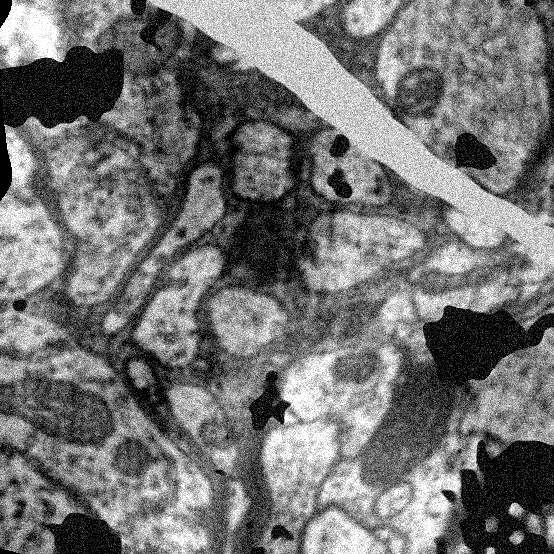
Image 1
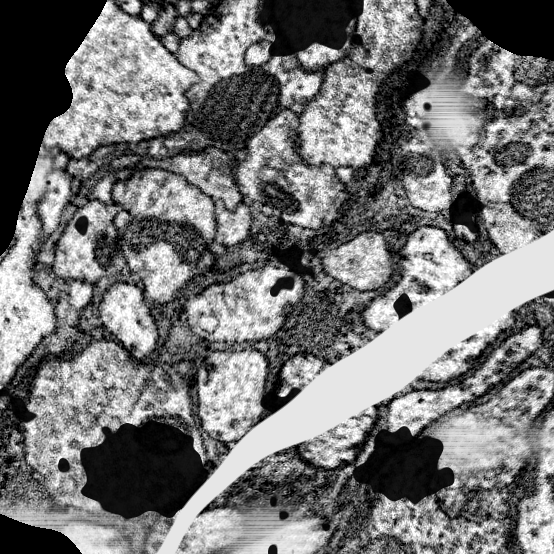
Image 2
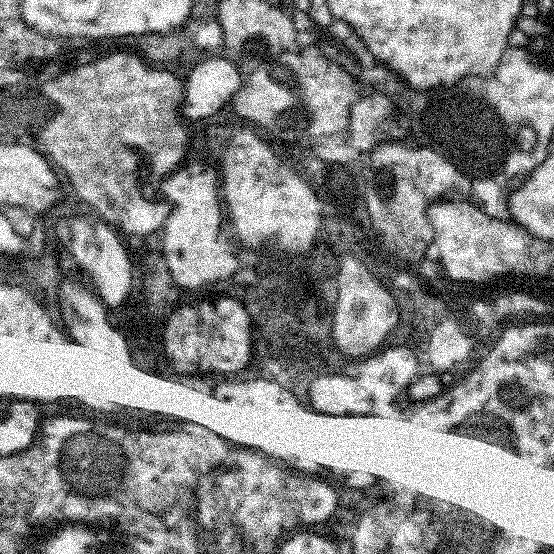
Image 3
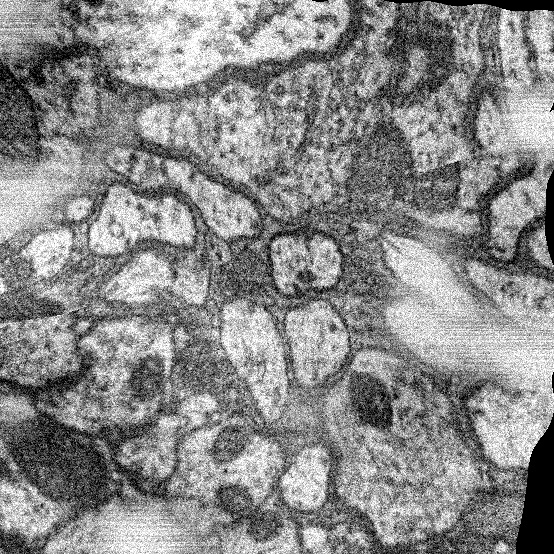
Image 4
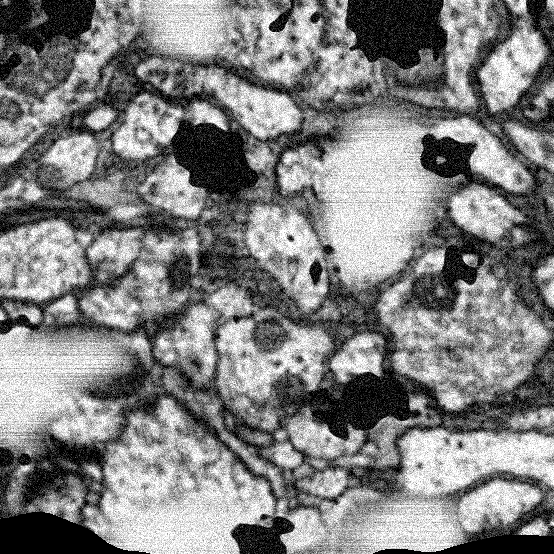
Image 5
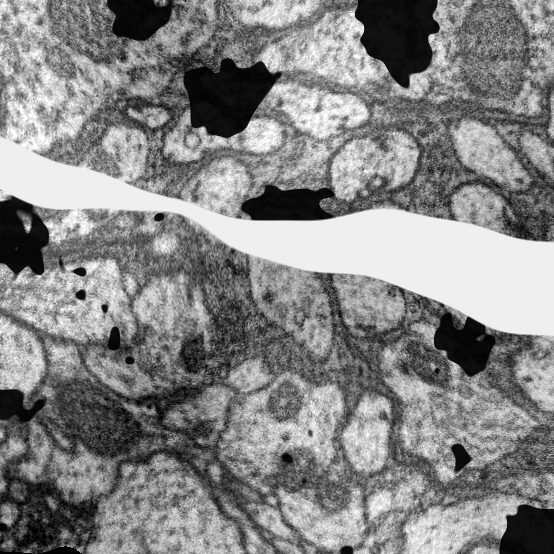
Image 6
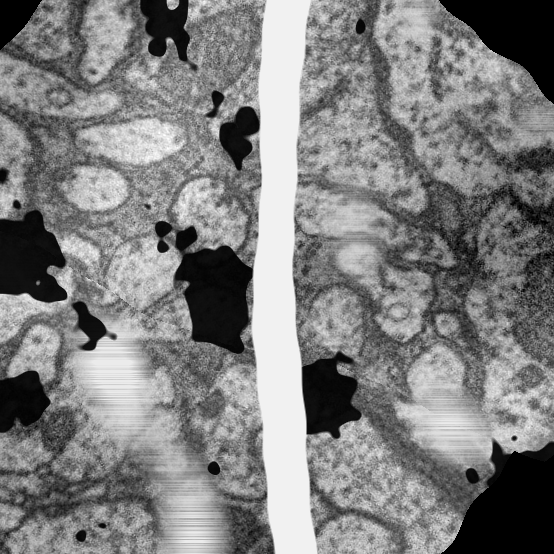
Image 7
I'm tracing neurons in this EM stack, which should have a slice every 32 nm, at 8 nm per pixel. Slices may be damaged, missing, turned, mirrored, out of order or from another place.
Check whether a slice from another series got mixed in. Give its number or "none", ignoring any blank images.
none

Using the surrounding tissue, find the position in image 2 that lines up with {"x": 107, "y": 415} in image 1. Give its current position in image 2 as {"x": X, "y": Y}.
{"x": 513, "y": 192}

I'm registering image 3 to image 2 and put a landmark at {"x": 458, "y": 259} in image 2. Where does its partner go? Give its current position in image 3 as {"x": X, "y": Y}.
{"x": 390, "y": 394}

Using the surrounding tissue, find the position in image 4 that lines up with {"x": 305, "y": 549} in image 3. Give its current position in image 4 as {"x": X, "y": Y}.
{"x": 167, "y": 72}

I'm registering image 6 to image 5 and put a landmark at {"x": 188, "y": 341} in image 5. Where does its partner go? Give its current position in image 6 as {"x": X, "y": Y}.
{"x": 200, "y": 417}

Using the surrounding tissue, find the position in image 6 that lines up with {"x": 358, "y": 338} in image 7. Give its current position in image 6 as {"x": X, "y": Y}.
{"x": 191, "y": 182}

